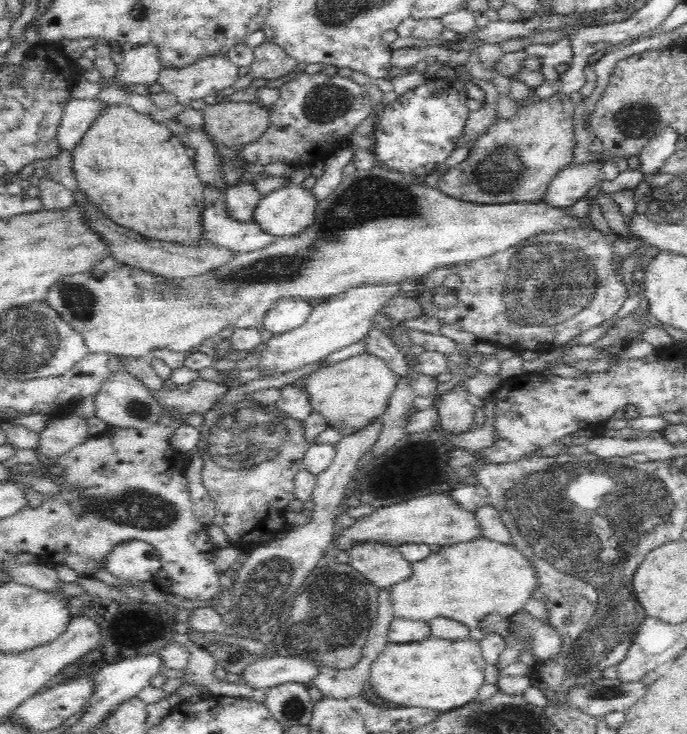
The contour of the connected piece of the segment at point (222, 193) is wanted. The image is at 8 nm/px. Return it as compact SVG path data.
M212 184L205 186L203 195L204 209L202 212L202 222L200 222L200 242L224 248L234 254L249 253L265 249L266 246L271 245L278 236L264 232L255 218L236 220L235 216L230 214L230 205L228 205L226 191L226 189L222 190L220 187Z

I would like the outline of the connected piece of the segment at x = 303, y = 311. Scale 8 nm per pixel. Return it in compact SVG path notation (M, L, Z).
M282 299L264 317L262 328L274 335L290 332L308 320L312 305L304 299Z

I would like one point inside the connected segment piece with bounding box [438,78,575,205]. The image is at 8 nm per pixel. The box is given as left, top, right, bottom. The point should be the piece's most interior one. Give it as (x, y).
(515, 162)

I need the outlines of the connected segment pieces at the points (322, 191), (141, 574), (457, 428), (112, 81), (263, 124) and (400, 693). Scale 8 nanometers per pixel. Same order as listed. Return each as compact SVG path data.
M351 147L342 148L342 150L334 150L332 154L324 160L325 172L316 179L316 184L310 190L318 201L325 200L328 196L332 196L336 192L336 188L340 187L342 180L344 180L344 168L353 160L355 150Z
M127 541L126 543L119 544L109 554L107 562L107 570L120 578L135 578L136 580L153 580L152 577L156 575L161 569L161 556L157 548L148 542L144 541Z
M463 381L460 382L453 391L435 401L441 417L439 426L444 432L450 432L454 436L462 436L476 426L475 408L466 400L464 385Z
M154 47L124 48L122 62L117 65L116 72L112 78L102 76L98 85L106 88L111 85L119 87L130 86L130 84L152 85L157 81L159 72L162 71L158 53Z
M226 98L223 102L206 105L203 111L206 120L205 131L209 137L214 137L216 141L227 146L255 142L272 124L271 107L264 105L259 99L257 102L234 102Z
M468 636L464 639L451 640L429 637L422 641L405 644L389 643L371 665L368 683L379 696L398 705L452 711L476 701L480 688L486 683L486 666L487 661L484 659L480 642L476 638Z

